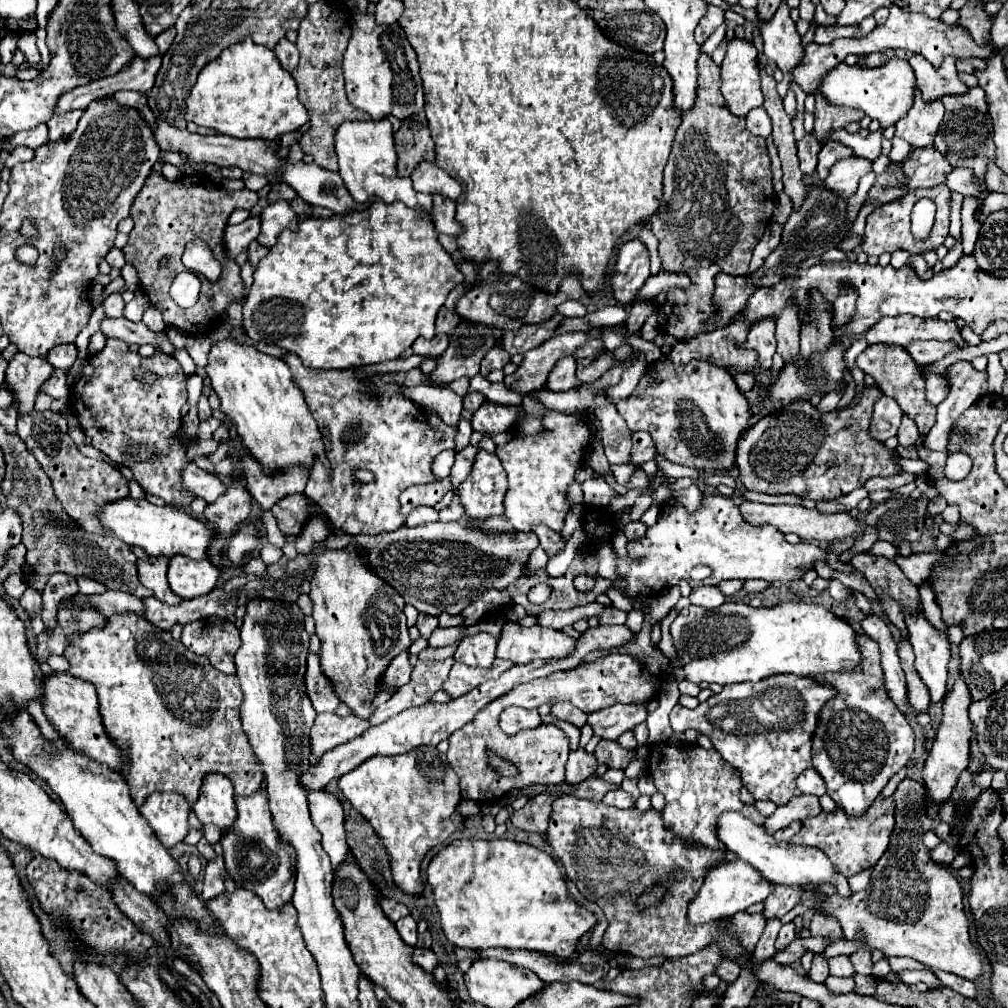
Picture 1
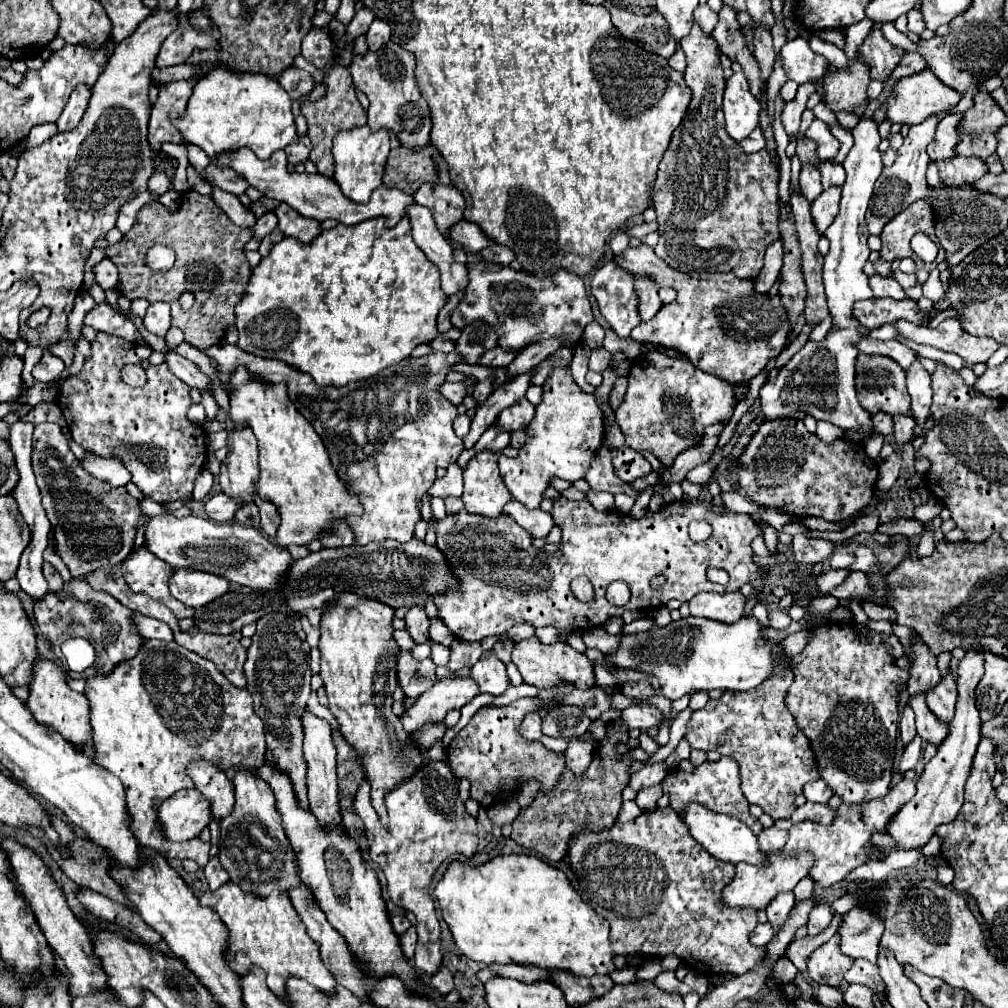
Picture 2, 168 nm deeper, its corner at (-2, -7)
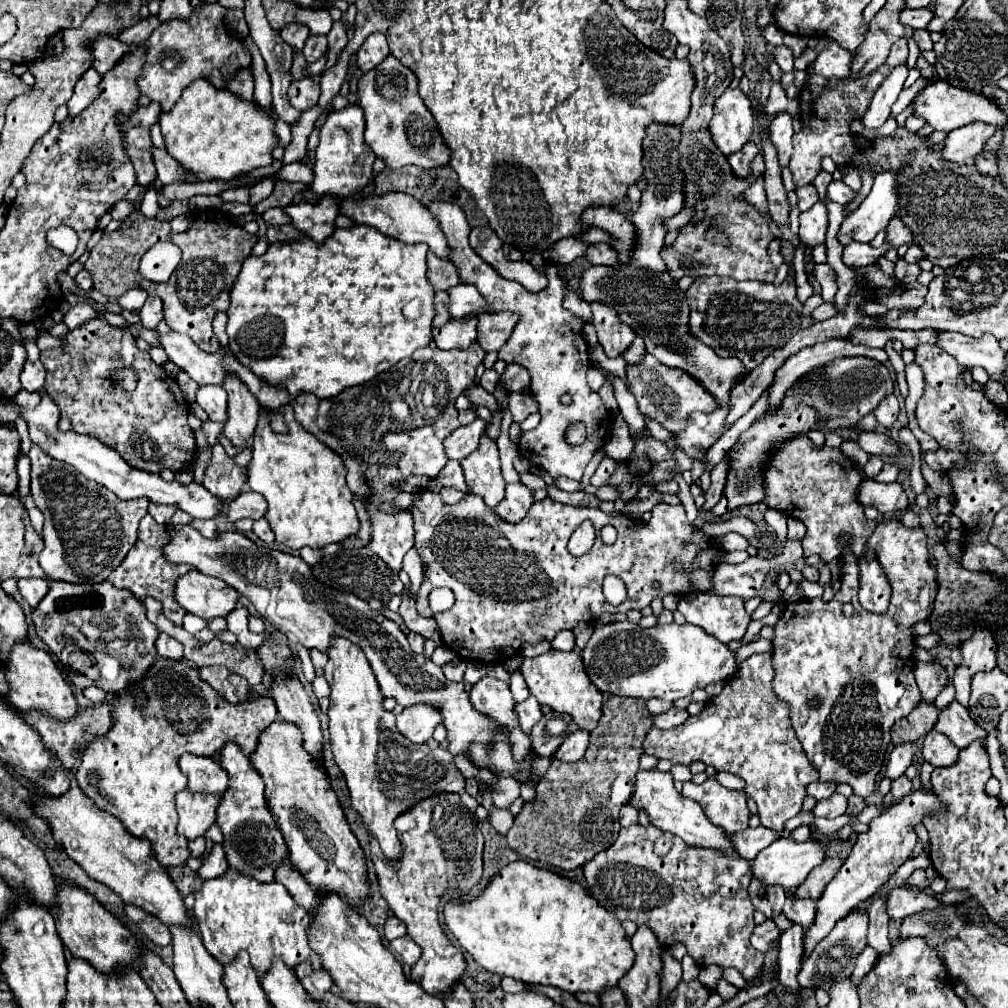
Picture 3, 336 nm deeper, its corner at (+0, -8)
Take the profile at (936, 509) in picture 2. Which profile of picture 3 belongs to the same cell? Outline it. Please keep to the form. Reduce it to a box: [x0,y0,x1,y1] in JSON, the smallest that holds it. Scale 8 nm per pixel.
[858,479,910,513]

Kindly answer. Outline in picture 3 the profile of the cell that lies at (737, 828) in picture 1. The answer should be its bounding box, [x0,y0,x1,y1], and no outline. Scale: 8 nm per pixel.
[630,771,734,853]

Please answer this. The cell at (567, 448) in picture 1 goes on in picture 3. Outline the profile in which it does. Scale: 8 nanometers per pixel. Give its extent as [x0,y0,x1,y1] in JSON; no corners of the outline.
[428,201,608,479]

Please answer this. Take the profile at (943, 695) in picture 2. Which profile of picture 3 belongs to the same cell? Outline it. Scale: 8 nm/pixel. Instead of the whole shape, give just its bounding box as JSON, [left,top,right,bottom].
[934,701,986,749]

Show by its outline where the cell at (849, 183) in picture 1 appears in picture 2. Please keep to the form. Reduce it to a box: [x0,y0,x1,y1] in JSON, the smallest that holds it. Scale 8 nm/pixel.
[810,186,840,234]

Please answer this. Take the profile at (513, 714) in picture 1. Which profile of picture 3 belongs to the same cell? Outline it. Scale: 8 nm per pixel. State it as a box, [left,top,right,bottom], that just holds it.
[516,695,542,735]

